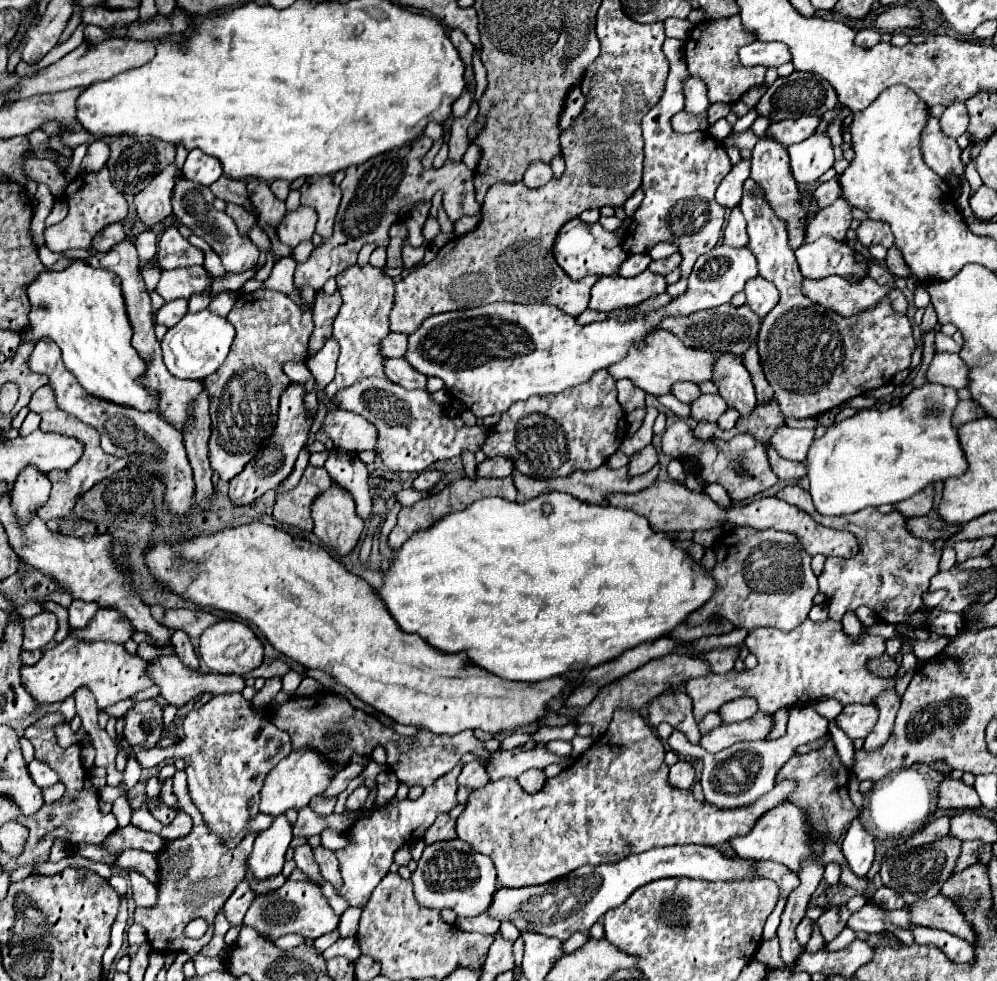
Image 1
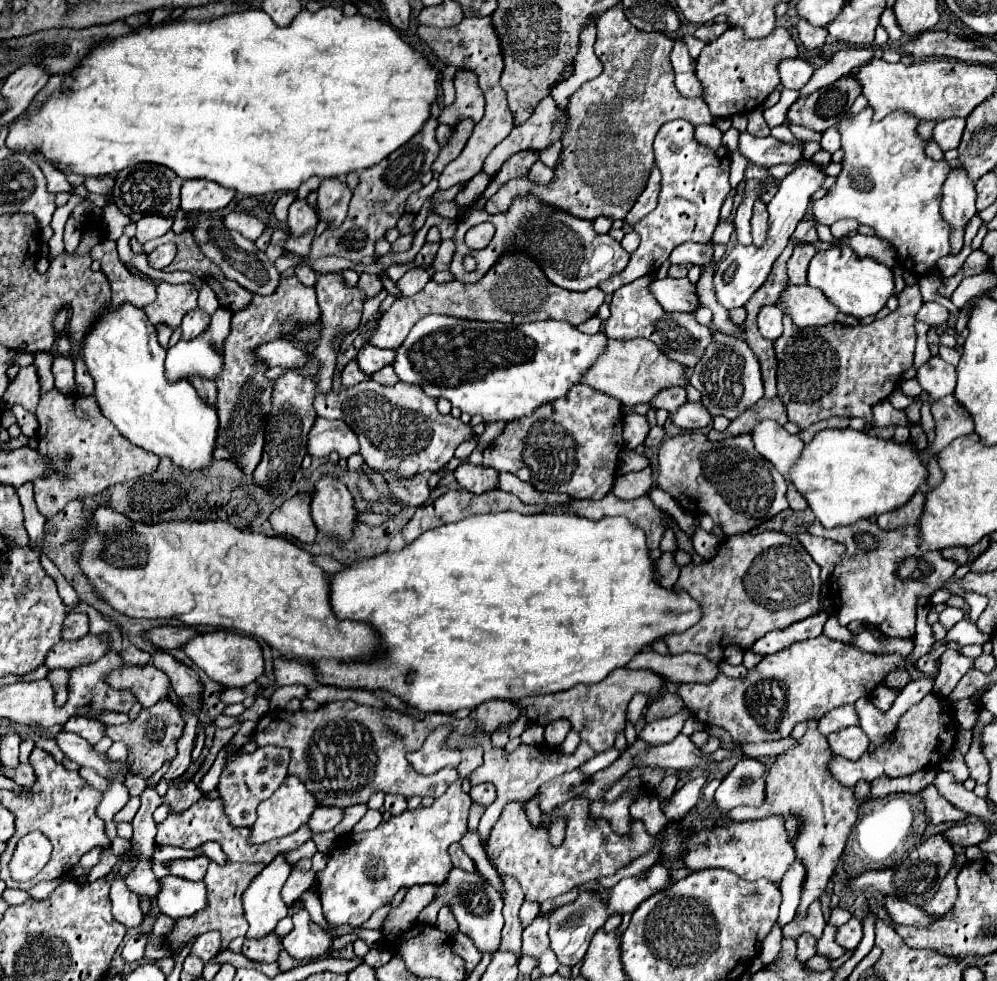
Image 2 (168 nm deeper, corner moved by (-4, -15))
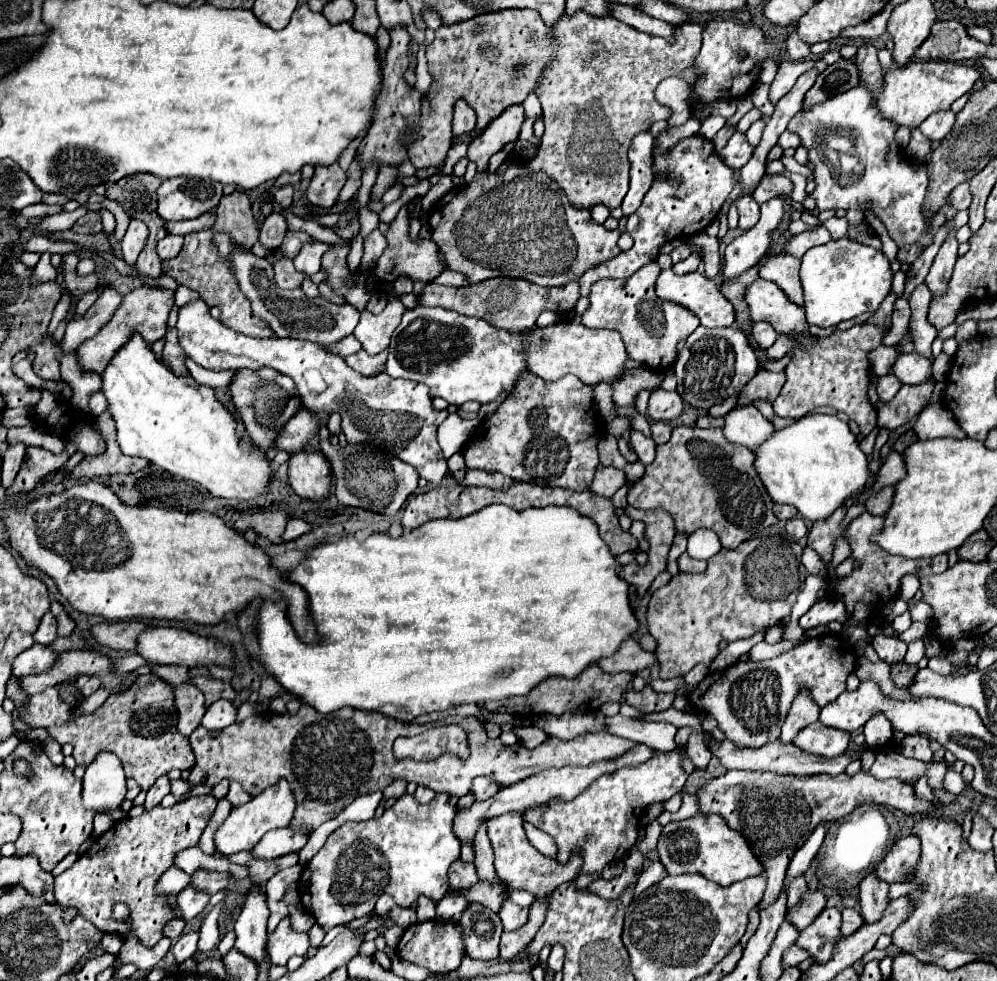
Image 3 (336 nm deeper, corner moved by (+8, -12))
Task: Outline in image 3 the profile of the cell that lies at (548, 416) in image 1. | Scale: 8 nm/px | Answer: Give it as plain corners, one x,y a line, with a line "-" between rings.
524,373
516,381
512,397
476,427
462,455
470,469
498,471
534,485
586,491
598,467
598,437
602,437
602,425
588,385
572,375
550,383
534,373

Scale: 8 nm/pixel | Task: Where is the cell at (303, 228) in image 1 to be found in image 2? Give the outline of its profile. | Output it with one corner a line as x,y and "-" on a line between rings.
294,200
288,212
288,234
298,238
308,234
310,230
316,230
318,216
312,206
306,204
306,200

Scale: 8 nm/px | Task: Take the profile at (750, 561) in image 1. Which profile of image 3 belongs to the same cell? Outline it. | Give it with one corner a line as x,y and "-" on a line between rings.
780,535
754,537
744,541
738,549
720,549
708,559
708,569
700,575
678,573
672,581
652,593
648,605
648,627
650,635
658,641
656,659
660,663
660,677
684,677
694,665
710,665
718,655
720,641
736,641
754,635
758,629
774,625
776,621
790,615
792,603
800,593
806,579
806,567
800,561
802,545
794,539

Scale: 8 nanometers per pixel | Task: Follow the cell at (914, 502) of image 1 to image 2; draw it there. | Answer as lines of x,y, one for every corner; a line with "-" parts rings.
916,492
912,496
912,500
904,506
900,506
894,512
886,512
882,516
878,516
878,526
882,530
892,530
892,528
902,528
908,524
918,524
920,516
924,514
924,502
926,502
926,494
924,492

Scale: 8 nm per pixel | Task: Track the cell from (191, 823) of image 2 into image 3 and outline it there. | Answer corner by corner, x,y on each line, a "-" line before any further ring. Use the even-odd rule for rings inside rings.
206,795
190,797
168,809
158,805
140,817
116,821
68,871
56,877
58,903
62,907
74,905
82,917
86,917
102,933
114,933
118,937
128,937
134,933
142,945
156,945
164,937
164,925
178,917
172,909
172,903
168,903
168,895
156,891
156,881
174,865
174,857
180,851
200,843
200,835
214,809
216,799
-
116,901
128,905
128,921
116,921
112,917
112,905

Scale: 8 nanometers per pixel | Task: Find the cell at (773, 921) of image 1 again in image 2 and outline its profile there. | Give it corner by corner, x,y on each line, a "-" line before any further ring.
794,860
794,864
790,866
790,870
786,872
786,876
780,882
780,890
782,890
782,906
780,906
780,916
778,916
780,928
784,928
788,922
792,922
792,918
796,914
804,876
806,876
804,866
800,864
800,860

